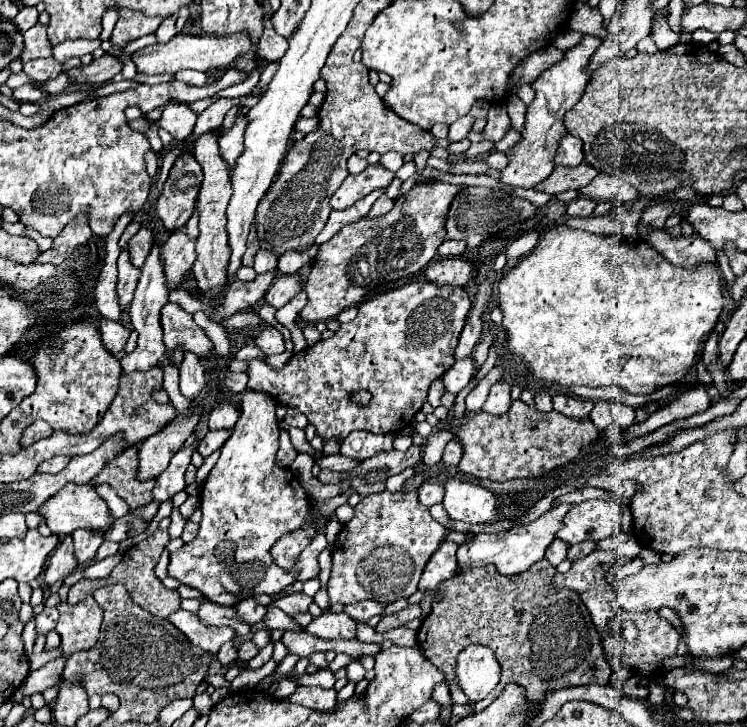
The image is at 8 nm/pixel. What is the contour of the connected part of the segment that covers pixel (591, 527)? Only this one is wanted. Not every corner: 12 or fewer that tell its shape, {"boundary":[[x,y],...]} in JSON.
{"boundary":[[614,497],[572,505],[556,533],[568,545],[620,527]]}

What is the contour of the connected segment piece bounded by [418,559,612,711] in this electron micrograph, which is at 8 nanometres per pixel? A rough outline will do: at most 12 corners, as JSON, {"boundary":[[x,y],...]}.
{"boundary":[[546,559],[444,581],[418,647],[467,704],[455,662],[492,649],[530,701],[608,685],[590,613]]}

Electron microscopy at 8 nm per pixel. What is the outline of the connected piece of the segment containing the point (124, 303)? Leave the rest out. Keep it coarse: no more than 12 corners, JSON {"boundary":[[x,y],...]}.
{"boundary":[[128,251],[118,257],[118,303],[122,311],[134,297],[140,269],[128,263]]}

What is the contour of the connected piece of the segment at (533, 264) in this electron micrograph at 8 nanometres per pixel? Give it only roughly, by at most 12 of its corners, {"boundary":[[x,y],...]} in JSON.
{"boundary":[[558,225],[498,283],[534,379],[650,395],[696,363],[718,265]]}

